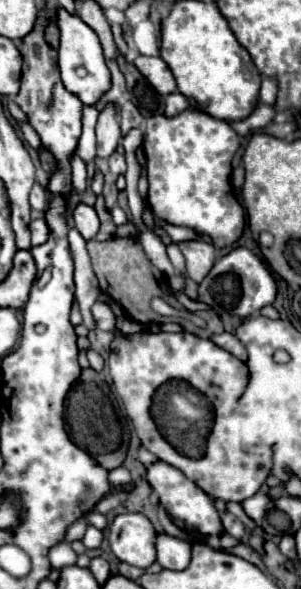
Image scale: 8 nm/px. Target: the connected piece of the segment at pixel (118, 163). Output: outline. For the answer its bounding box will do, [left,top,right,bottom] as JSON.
[109,152,127,174]

